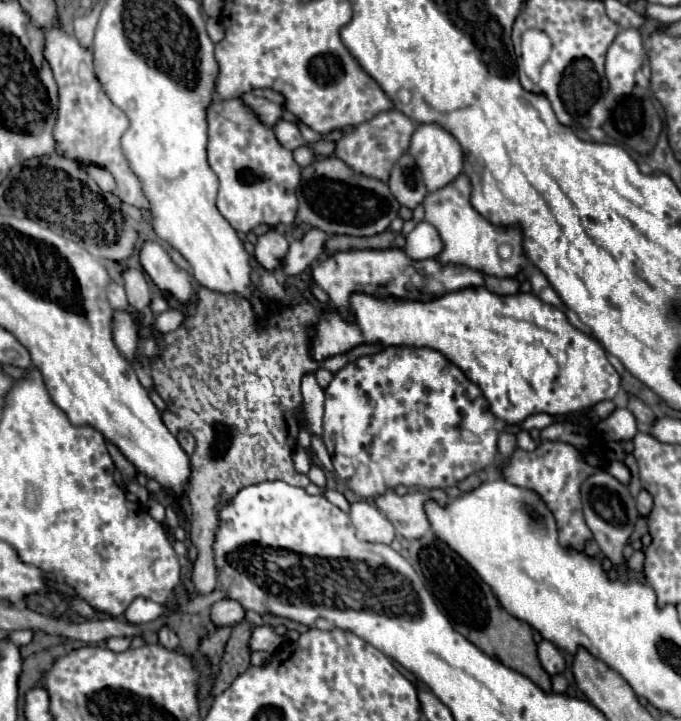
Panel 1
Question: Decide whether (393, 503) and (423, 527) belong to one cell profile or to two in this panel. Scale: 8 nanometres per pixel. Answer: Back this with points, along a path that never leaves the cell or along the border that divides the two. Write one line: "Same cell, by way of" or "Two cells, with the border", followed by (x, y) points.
Same cell, by way of (408, 516)

